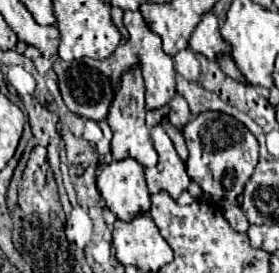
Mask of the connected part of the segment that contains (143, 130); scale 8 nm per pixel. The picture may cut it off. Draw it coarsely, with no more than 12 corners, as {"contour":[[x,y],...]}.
{"contour":[[129,70],[107,122],[113,160],[155,166],[145,124],[145,84]]}

